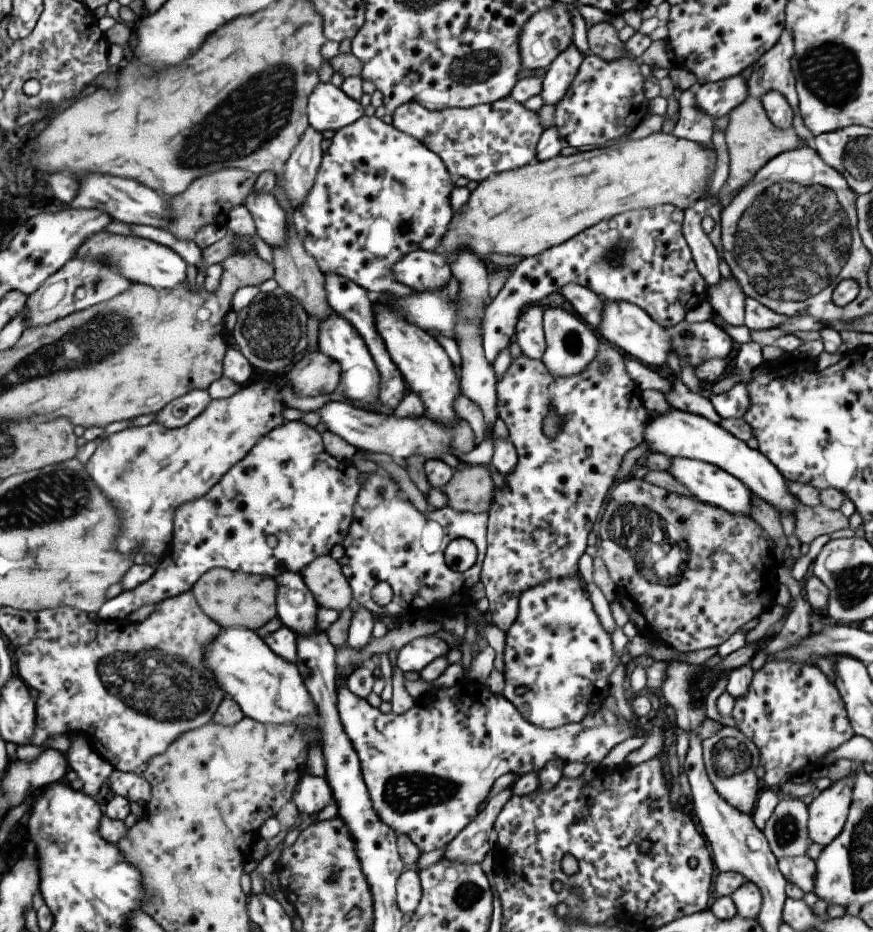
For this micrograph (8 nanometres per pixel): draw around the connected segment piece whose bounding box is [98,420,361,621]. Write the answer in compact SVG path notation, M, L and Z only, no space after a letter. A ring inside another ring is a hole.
M287 421L282 423L282 426L276 427L271 430L265 437L262 437L256 446L242 459L237 462L226 474L217 482L203 497L198 497L195 501L185 502L174 514L174 532L171 540L171 546L162 558L160 558L159 565L155 573L142 584L136 586L135 589L124 589L118 596L108 599L98 612L99 620L118 620L129 616L131 612L148 605L157 605L159 602L166 600L170 597L178 596L187 590L191 590L194 583L202 576L207 570L214 567L224 567L233 571L242 571L246 574L252 573L260 577L271 576L277 577L282 571L291 573L301 572L310 564L315 558L319 556L330 555L330 551L334 546L341 544L346 538L350 525L353 521L353 508L361 487L358 481L360 476L359 470L350 462L340 462L332 457L324 449L322 444L322 435L316 429L302 421ZM274 534L274 548L268 544L268 536Z

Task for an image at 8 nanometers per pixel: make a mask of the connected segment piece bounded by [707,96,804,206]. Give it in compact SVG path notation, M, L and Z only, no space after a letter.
M746 97L740 106L729 112L729 123L724 131L729 154L729 175L715 197L707 199L708 206L720 203L730 192L736 192L752 180L752 177L771 159L786 151L802 147L804 140L796 134L794 127L779 129L772 124L762 101Z

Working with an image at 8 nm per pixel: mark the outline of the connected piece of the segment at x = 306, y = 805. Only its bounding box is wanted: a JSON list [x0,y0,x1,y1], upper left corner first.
[293,775,333,818]

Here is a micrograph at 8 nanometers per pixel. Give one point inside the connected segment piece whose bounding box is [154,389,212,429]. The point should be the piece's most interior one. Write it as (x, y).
(179, 412)

